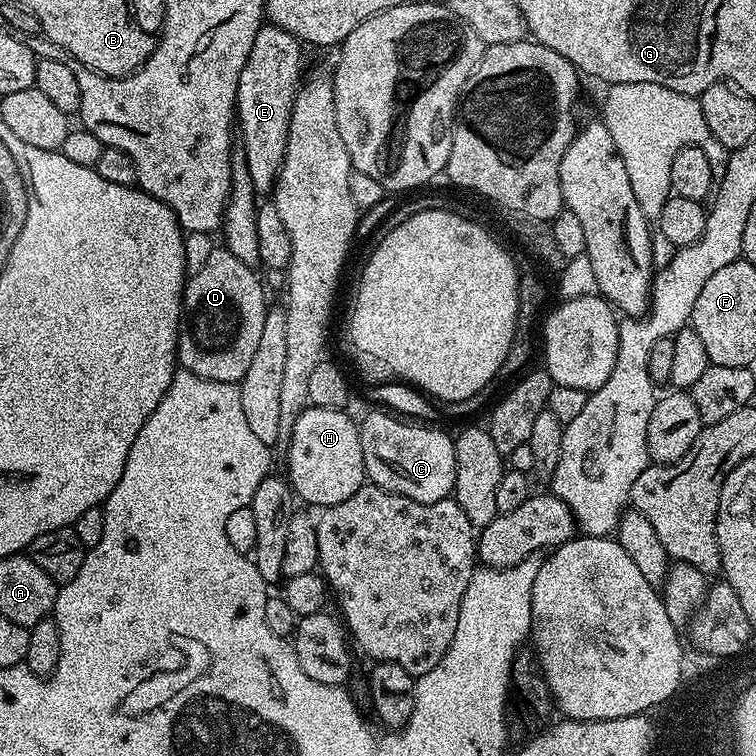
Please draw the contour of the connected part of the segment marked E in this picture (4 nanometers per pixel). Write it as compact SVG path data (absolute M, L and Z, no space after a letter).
M265 23L258 30L258 34L254 38L254 46L250 46L250 58L246 58L246 66L242 66L242 74L238 74L238 90L236 91L236 120L238 121L238 140L242 145L242 151L246 158L246 166L248 167L248 173L250 174L250 182L254 186L254 190L257 194L264 194L264 192L271 193L276 187L276 179L280 173L280 167L284 161L284 155L286 154L286 138L290 134L290 114L292 113L292 107L296 101L297 91L302 83L302 75L300 76L300 48L302 49L302 42L294 34L290 34L286 30L282 30L278 26L274 26L270 23Z

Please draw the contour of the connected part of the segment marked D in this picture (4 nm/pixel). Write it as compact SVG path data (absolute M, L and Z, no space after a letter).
M217 246L194 272L184 286L180 337L176 343L179 367L207 380L236 384L250 367L262 338L262 322L266 322L269 309L264 304L264 288L252 273L253 265L238 262L223 246Z

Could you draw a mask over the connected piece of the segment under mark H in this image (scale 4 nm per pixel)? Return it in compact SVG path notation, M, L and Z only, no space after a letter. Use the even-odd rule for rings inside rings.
M307 407L294 422L286 463L286 479L292 491L308 504L327 506L346 502L354 490L366 482L362 442L357 421L347 416L347 411L339 408Z

